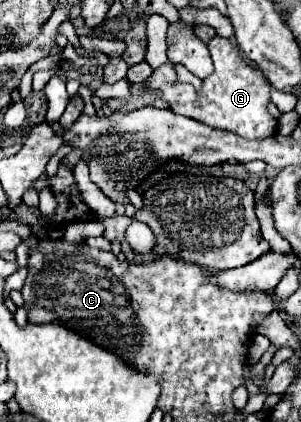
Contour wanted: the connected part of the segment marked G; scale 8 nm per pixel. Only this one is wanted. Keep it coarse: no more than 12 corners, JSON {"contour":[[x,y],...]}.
{"contour":[[229,39],[199,91],[171,63],[145,81],[177,115],[243,139],[275,135],[267,79]]}

